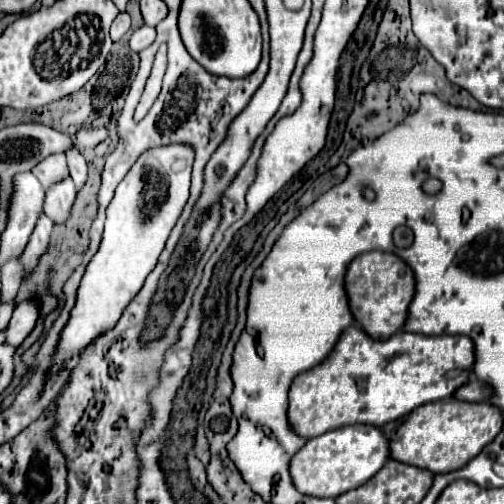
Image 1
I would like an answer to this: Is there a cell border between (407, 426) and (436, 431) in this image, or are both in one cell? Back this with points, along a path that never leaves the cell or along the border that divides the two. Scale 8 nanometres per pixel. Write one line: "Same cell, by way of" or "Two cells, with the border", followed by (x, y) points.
Same cell, by way of (423, 431)

